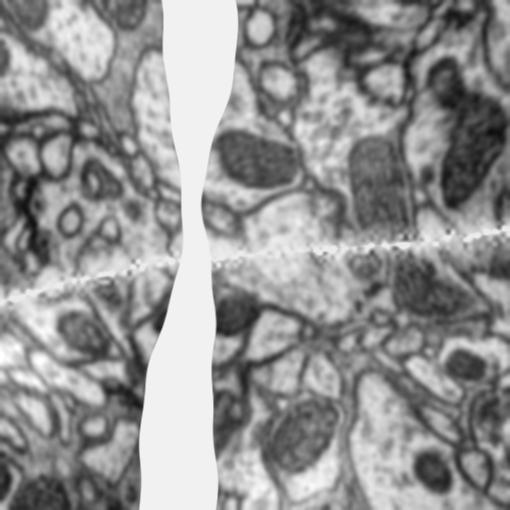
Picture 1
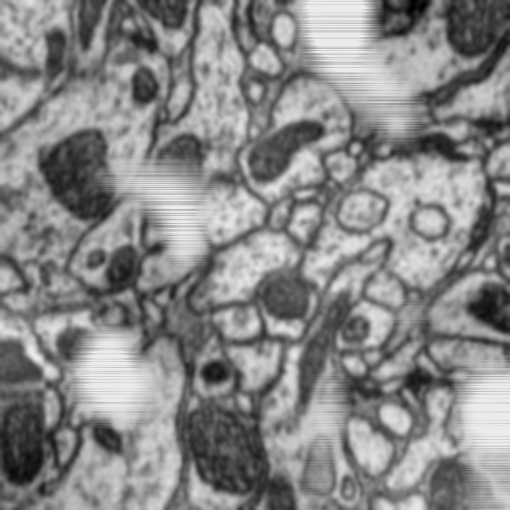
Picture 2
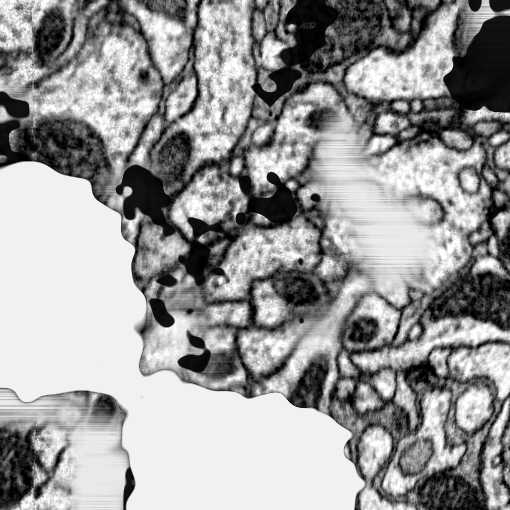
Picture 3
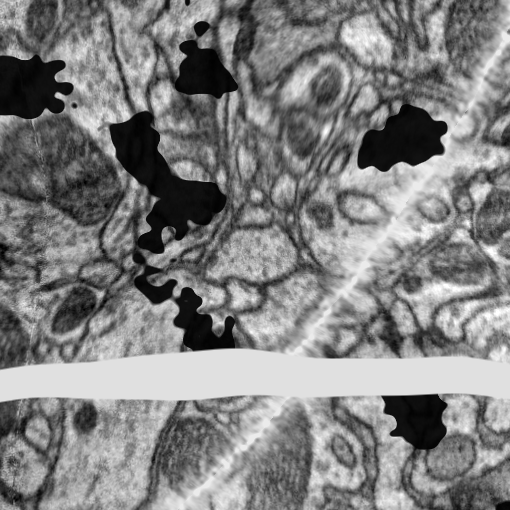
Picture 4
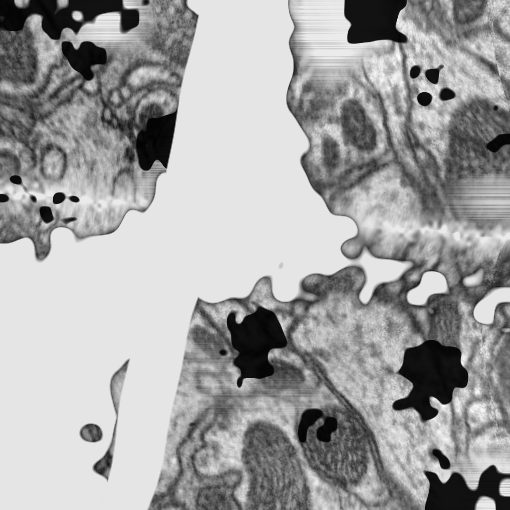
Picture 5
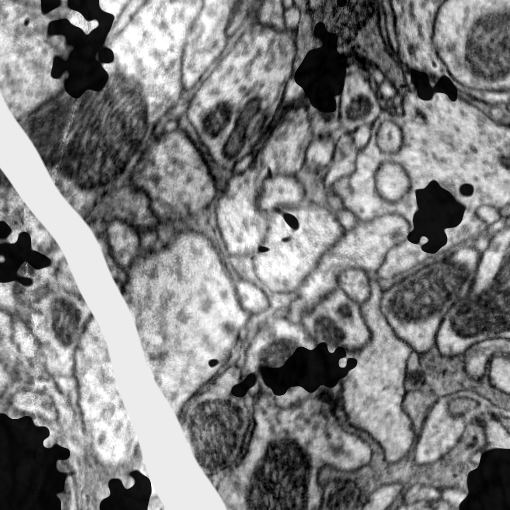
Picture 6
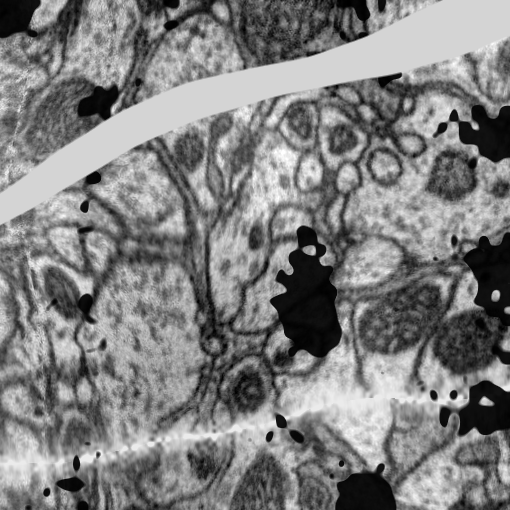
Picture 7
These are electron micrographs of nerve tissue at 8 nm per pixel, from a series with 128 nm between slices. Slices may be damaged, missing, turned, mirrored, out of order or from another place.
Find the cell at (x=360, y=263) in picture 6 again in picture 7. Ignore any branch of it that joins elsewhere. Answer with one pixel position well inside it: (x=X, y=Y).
(x=372, y=262)

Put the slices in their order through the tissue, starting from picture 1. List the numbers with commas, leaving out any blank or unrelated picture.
1, 2, 3, 4, 5, 6, 7

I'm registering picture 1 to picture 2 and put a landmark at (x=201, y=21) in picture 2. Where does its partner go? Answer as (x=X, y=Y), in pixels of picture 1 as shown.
(x=365, y=11)

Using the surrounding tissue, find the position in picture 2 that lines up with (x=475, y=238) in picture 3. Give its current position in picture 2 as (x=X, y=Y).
(x=466, y=245)

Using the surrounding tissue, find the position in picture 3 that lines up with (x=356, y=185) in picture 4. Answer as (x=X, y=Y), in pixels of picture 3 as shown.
(x=391, y=174)

